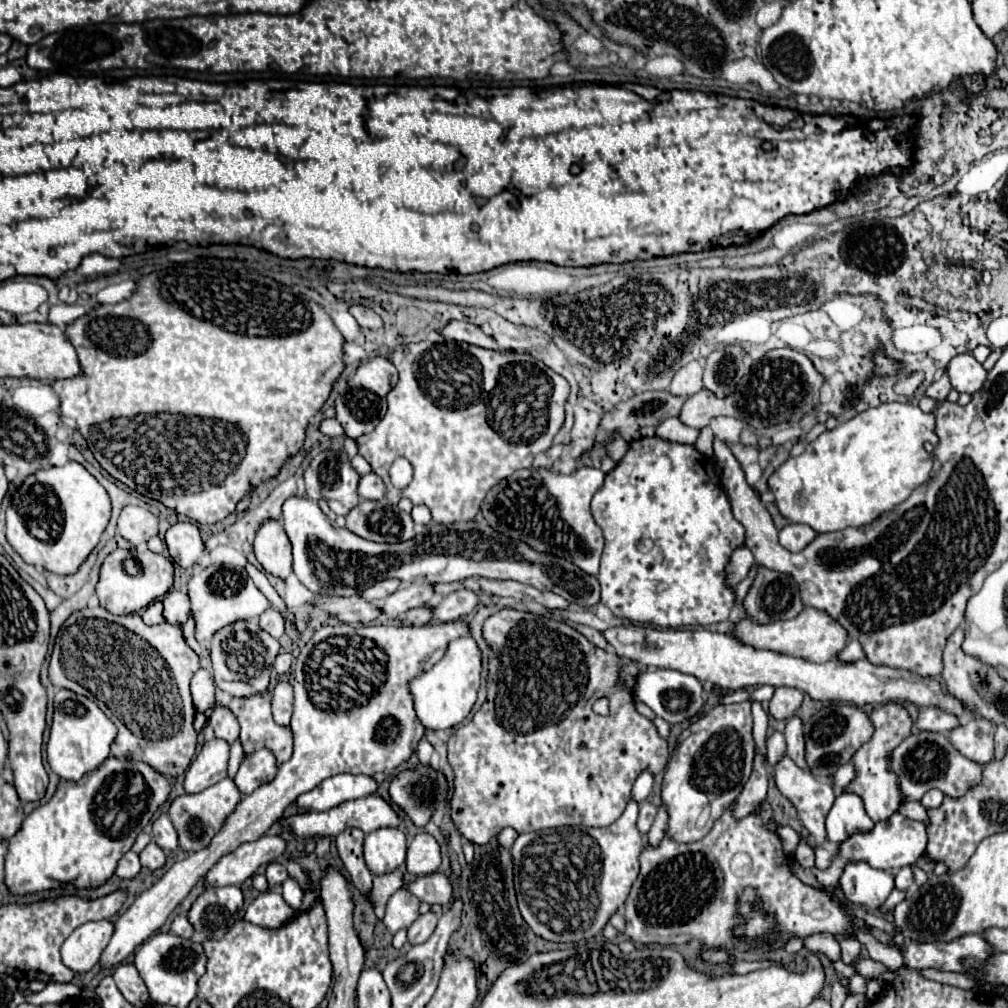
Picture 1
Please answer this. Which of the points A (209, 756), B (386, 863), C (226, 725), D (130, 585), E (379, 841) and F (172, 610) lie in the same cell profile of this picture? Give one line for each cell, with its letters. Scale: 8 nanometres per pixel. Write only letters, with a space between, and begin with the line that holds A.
A
B E
C
D
F

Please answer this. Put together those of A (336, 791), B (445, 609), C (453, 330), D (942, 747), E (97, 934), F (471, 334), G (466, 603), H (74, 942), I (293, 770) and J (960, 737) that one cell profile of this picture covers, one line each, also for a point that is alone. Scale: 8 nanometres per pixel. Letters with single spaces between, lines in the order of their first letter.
A
B G
C F
D
E H
I
J

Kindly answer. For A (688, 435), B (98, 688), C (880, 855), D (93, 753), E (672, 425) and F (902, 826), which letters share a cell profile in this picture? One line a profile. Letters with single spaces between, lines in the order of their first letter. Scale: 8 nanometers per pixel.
A E
B
C F
D

